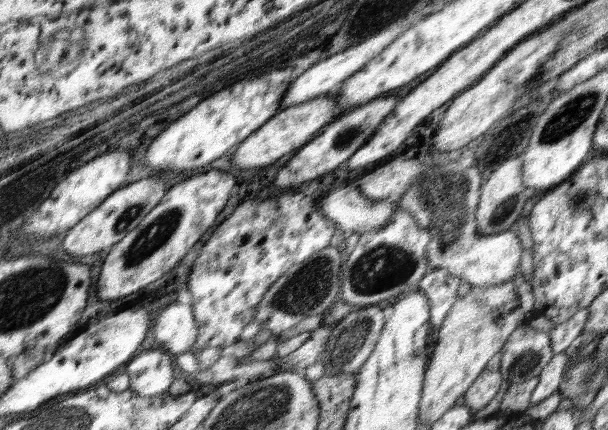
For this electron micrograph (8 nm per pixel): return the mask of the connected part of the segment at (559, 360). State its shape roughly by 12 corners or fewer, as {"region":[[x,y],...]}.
{"region":[[555,354],[540,371],[530,407],[558,390],[570,356]]}

